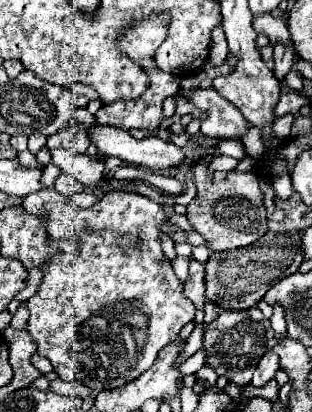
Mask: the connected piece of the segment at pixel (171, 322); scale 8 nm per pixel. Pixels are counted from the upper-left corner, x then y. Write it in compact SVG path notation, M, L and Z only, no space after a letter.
M41 190L29 194L21 202L27 214L33 214L43 220L49 238L65 240L77 238L79 252L67 254L59 252L51 258L49 268L45 270L43 282L33 298L27 300L29 322L27 332L37 344L37 354L49 358L55 372L63 380L81 382L93 390L111 390L119 388L135 378L139 378L157 358L157 352L179 334L179 330L193 320L195 306L187 302L183 294L183 284L173 272L169 258L161 250L161 224L171 224L165 214L163 204L129 190L111 190L97 200L91 208L73 208L69 198L57 190Z

